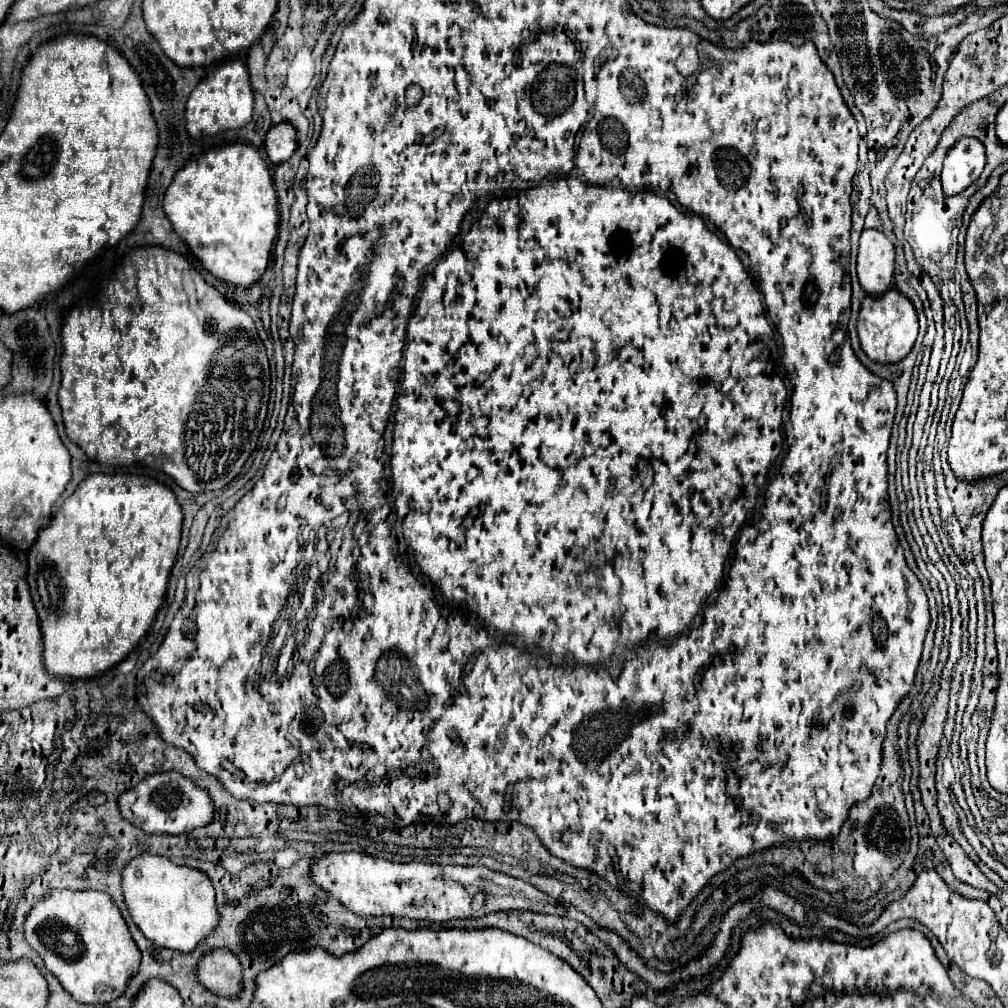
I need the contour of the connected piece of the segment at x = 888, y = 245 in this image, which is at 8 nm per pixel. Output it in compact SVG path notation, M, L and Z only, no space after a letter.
M864 230L858 248L858 280L860 286L878 296L892 286L894 274L894 244L884 236L882 230Z

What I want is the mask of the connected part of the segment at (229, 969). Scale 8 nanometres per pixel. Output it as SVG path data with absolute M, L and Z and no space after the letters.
M218 948L198 964L198 980L214 994L238 998L242 990L242 964L232 952Z

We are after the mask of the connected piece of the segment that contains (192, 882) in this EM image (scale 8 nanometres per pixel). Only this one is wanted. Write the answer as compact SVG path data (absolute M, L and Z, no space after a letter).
M144 854L134 858L122 872L122 890L138 928L162 948L192 952L218 924L216 890L208 874L198 868L174 864L168 858Z

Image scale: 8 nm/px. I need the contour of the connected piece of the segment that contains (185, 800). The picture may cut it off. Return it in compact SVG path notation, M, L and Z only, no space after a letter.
M160 772L144 778L138 786L126 790L118 798L122 816L128 818L134 826L142 828L144 832L158 832L158 834L184 834L194 828L206 826L214 818L214 802L210 800L208 792L200 788L190 778L182 776L180 772Z

